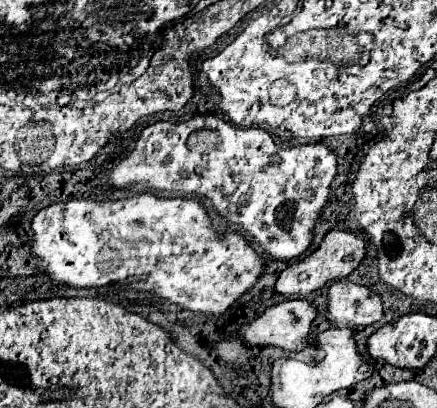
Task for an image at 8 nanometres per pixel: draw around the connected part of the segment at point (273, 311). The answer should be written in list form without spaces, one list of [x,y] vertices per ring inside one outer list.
[[[301,299],[285,301],[285,303],[269,307],[253,323],[241,327],[239,337],[243,341],[247,341],[249,345],[259,345],[259,347],[273,345],[273,347],[281,347],[281,349],[287,349],[287,351],[301,351],[309,343],[311,323],[315,321],[315,317],[317,317],[317,307],[311,305],[309,301],[301,301]]]

